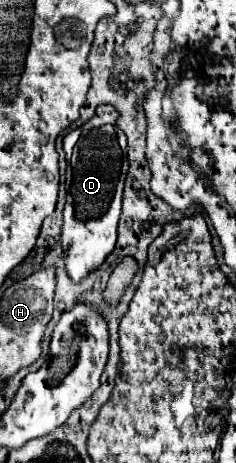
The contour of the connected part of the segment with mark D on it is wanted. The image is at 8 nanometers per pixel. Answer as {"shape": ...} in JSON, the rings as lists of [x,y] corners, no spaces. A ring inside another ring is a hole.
{"shape":[[[99,105],[87,123],[63,137],[63,149],[67,153],[67,203],[63,209],[61,245],[67,253],[65,269],[73,283],[81,283],[91,271],[99,269],[115,249],[121,195],[129,167],[127,139],[115,125],[117,115],[111,105]]]}

